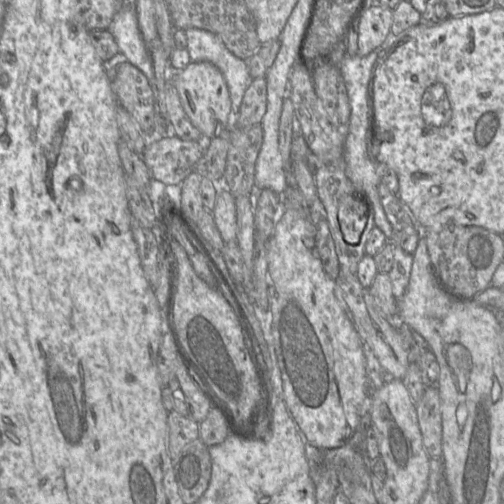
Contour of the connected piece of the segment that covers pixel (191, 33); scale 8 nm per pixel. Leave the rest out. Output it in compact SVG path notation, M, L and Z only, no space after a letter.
M189 28L185 35L191 62L210 62L223 74L231 100L232 118L237 116L244 93L253 80L246 61L232 54L212 32Z

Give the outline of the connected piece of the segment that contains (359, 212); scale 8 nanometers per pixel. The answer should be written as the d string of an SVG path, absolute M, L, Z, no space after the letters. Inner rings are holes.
M344 195L339 200L338 221L344 240L357 244L368 221L369 208L363 198Z

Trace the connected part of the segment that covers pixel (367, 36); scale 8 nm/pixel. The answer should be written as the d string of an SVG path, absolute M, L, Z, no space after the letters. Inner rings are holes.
M380 4L364 9L358 27L358 55L366 56L387 39L393 22L393 11Z

